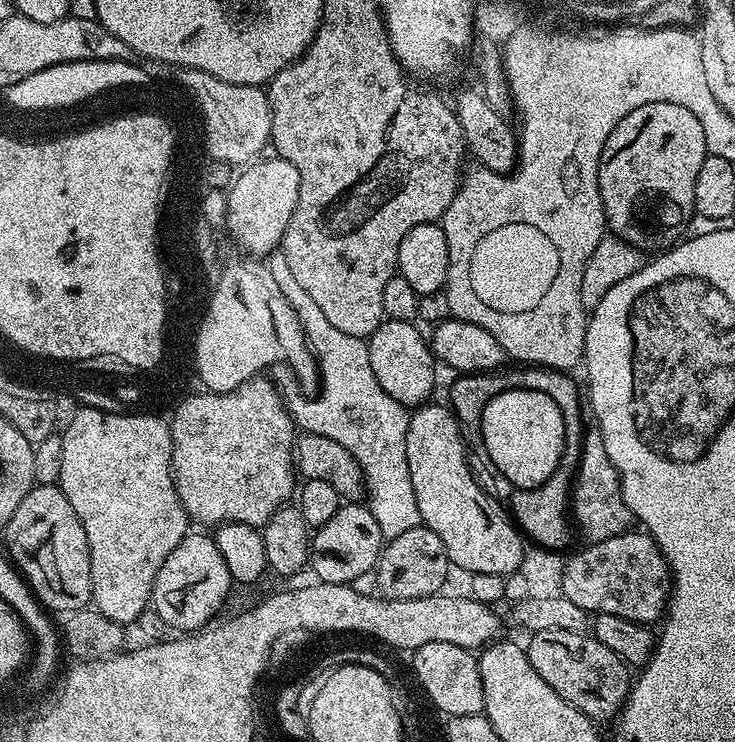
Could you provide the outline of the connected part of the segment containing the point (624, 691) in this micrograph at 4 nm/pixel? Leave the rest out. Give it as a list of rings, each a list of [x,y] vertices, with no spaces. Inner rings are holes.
[[[542,630],[533,633],[529,639],[531,639],[529,644],[526,644],[529,662],[539,677],[568,705],[574,706],[594,722],[613,719],[619,713],[632,685],[632,672],[623,657],[614,654],[608,646],[603,646],[595,636],[586,632]]]

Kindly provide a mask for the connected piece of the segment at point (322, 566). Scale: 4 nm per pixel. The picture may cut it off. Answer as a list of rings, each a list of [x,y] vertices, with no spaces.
[[[360,502],[345,503],[334,514],[334,518],[326,522],[326,526],[315,529],[310,540],[311,571],[316,571],[315,579],[321,584],[352,584],[363,572],[371,573],[375,569],[385,543],[382,530],[378,530],[378,522],[371,510]]]

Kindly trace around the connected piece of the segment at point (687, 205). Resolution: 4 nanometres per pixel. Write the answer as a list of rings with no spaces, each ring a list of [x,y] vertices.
[[[650,102],[646,106],[638,106],[614,126],[614,130],[606,138],[606,146],[598,162],[598,190],[604,207],[606,228],[611,235],[625,240],[633,248],[647,249],[648,240],[656,236],[656,224],[648,220],[648,208],[664,208],[664,236],[668,242],[676,242],[685,235],[690,221],[696,211],[694,206],[694,182],[698,182],[698,170],[702,170],[702,162],[708,155],[706,134],[702,130],[702,122],[686,110],[686,106],[678,106],[674,102]]]

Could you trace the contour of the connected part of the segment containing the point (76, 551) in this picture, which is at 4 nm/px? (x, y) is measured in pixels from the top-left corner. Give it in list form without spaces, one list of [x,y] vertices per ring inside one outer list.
[[[36,484],[32,487],[26,498],[18,502],[18,510],[14,510],[14,518],[10,518],[2,536],[8,543],[7,555],[11,563],[45,609],[56,613],[92,604],[90,546],[86,542],[86,530],[59,486]]]

